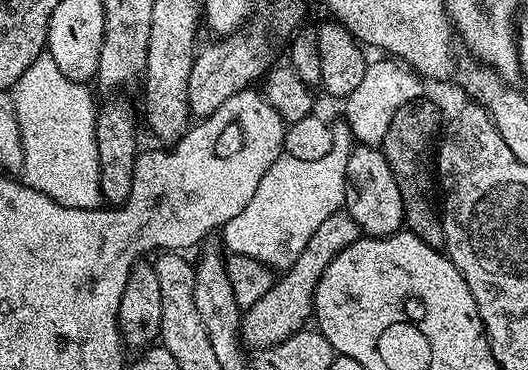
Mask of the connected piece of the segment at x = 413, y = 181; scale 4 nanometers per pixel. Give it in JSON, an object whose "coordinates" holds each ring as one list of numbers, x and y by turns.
{"coordinates":[[423,98,400,106,400,110,396,110,392,122,388,125,388,134,384,134,380,147,396,178,396,186,400,186,400,198,404,202,406,219,405,231,416,234,420,242,442,250,445,249,446,239,440,208,436,203,436,141,444,124,444,116,442,120,437,106,429,104,428,100]]}

